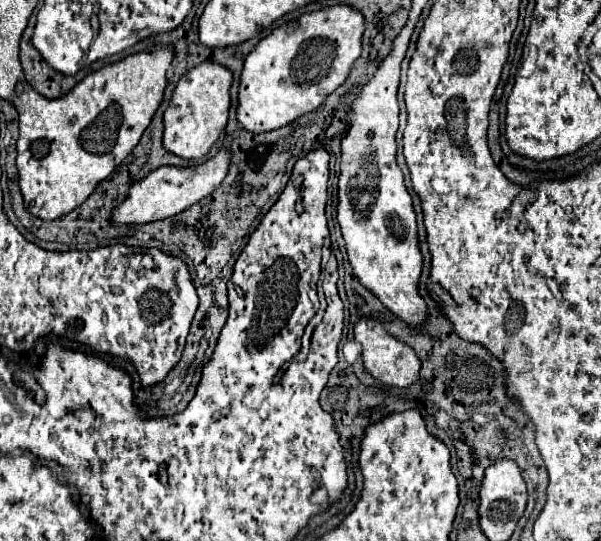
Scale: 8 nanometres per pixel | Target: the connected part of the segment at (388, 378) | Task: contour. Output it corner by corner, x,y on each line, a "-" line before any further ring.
375,317
359,319
359,323
353,329
353,335
355,335
355,341
359,341
363,347
361,359
363,359
365,371
371,373
377,381
381,381
385,385
395,385
395,387
409,387
419,379
421,361
417,359
415,351
409,345
395,339
389,331
385,331
385,327
379,319
375,319

